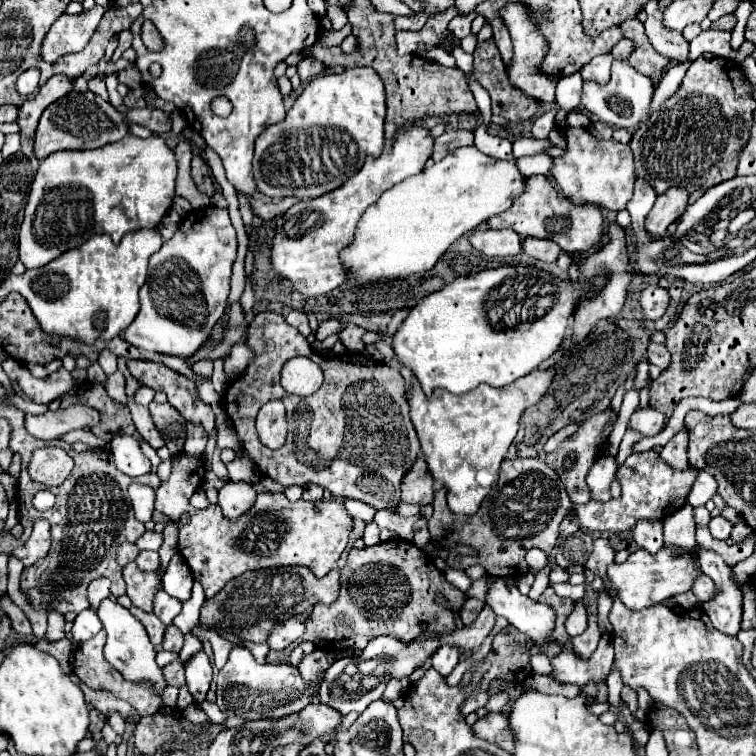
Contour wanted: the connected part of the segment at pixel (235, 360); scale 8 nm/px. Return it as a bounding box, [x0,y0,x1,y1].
[224,344,252,380]

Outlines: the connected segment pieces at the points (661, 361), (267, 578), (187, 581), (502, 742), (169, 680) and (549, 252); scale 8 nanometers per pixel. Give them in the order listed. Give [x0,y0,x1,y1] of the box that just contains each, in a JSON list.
[[648,344,670,370],[200,566,338,634],[162,552,192,600],[472,714,514,752],[162,660,184,688],[522,238,562,262]]

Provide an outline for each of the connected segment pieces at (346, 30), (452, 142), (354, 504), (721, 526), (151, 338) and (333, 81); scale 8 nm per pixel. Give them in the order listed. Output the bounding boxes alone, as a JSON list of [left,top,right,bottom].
[[318,24,350,46],[432,130,474,162],[344,500,376,520],[710,516,732,540],[124,206,236,360],[252,66,384,200]]

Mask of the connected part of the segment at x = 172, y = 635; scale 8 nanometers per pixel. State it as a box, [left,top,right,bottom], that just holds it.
[162,626,184,652]

